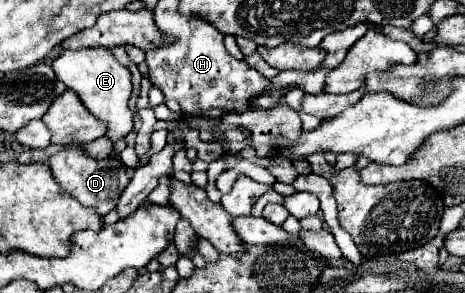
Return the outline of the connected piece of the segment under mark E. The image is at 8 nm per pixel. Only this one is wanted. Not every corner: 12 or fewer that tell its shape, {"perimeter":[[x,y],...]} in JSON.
{"perimeter":[[107,47],[63,51],[59,81],[107,123],[133,129],[131,73]]}

